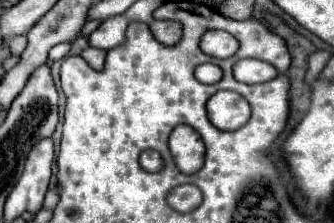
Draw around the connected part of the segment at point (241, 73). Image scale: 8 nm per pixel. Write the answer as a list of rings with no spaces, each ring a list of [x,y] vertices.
[[[242,59],[234,65],[234,79],[240,83],[256,85],[274,79],[276,71],[268,63],[258,59]]]

